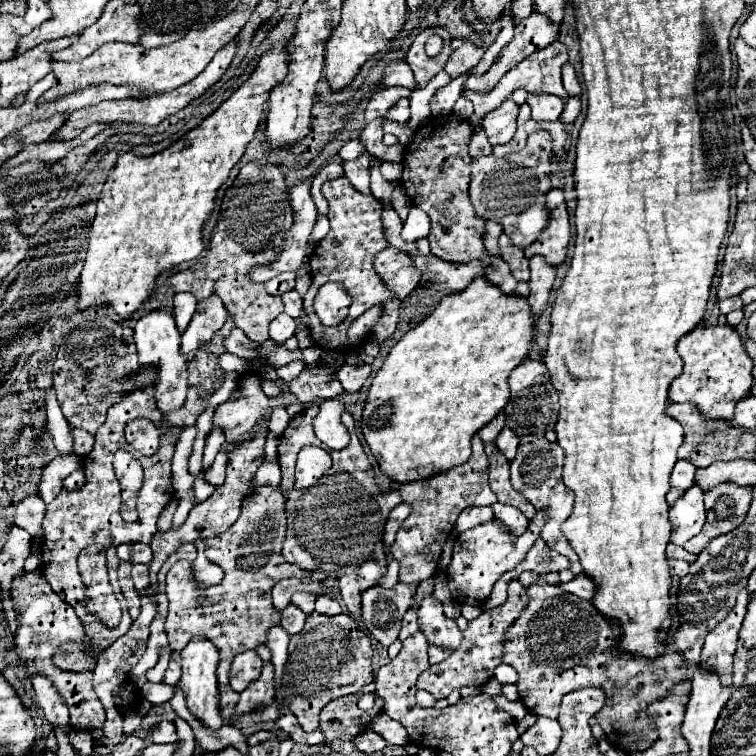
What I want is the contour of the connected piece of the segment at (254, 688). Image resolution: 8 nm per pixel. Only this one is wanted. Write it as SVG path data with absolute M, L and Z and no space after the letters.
M265 661L261 675L255 681L251 681L245 691L241 691L241 699L235 707L235 713L245 713L247 709L257 709L259 705L269 705L273 701L273 671L273 663Z

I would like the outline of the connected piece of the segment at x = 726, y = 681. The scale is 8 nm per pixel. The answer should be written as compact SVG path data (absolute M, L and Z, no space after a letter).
M741 589L735 607L705 637L705 645L701 651L701 665L717 669L723 685L731 685L731 671L733 671L731 663L733 663L733 653L737 649L737 635L747 611L747 601L749 601L749 593L747 589Z

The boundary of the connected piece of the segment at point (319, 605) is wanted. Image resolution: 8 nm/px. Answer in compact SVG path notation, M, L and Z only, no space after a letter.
M319 595L315 601L315 611L323 613L323 615L337 615L337 613L341 613L341 607L329 595Z

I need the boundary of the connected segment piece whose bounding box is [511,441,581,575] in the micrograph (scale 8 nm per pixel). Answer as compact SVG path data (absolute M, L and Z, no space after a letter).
M543 441L523 443L517 451L517 457L511 461L511 485L533 505L549 509L549 519L541 531L541 539L557 553L569 557L571 571L575 575L579 575L581 573L579 557L573 553L569 541L565 539L565 535L561 531L561 523L571 515L571 509L573 509L573 493L571 493L571 489L565 487L565 483L561 479L561 467L563 467L563 451L557 443L551 443L551 441L547 441L545 445L543 445Z

